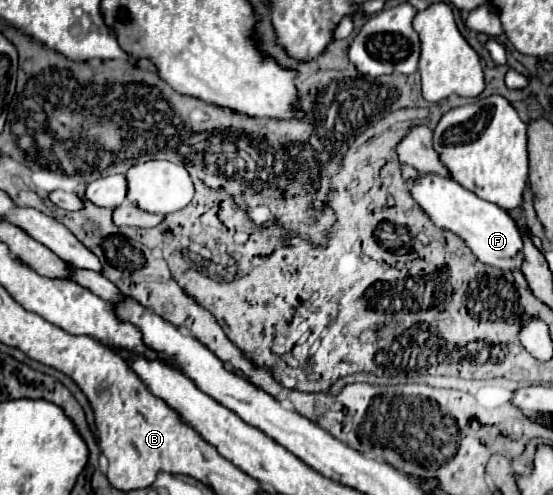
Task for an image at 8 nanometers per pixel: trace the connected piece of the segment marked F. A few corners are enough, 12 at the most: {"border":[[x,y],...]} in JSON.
{"border":[[424,175],[412,197],[480,261],[522,269],[522,231],[454,179]]}

